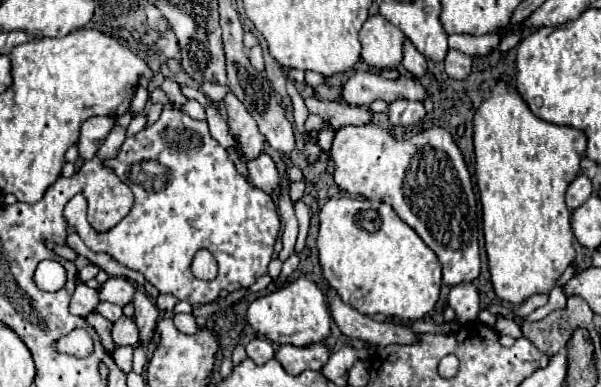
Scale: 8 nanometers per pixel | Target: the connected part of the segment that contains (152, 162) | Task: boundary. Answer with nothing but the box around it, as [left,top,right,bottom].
[64,87,280,305]

